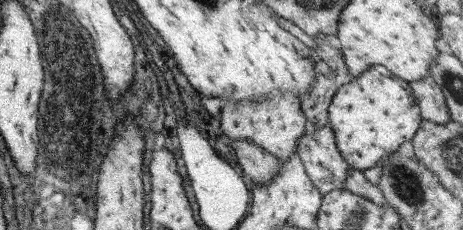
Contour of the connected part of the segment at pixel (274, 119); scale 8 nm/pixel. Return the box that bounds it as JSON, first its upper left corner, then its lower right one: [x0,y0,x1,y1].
[220,91,310,161]

